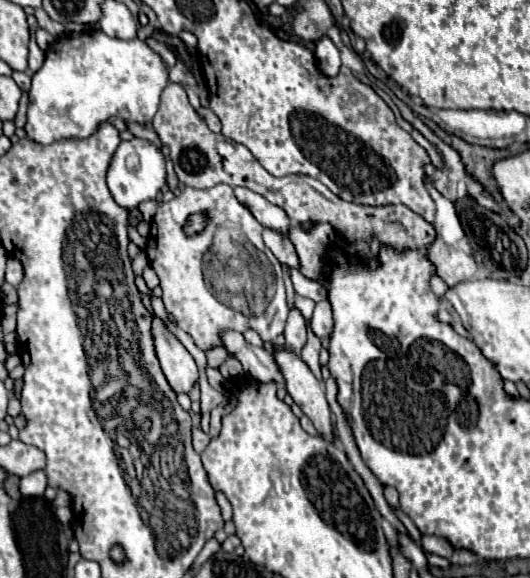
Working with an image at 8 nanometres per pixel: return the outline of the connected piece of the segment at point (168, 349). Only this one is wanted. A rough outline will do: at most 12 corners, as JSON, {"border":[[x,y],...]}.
{"border":[[153,319],[161,369],[175,393],[199,381],[191,353]]}

